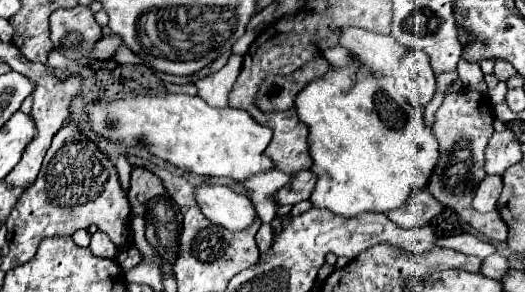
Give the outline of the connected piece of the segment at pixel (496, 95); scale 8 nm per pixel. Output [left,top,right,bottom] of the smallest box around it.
[487,81,506,105]

